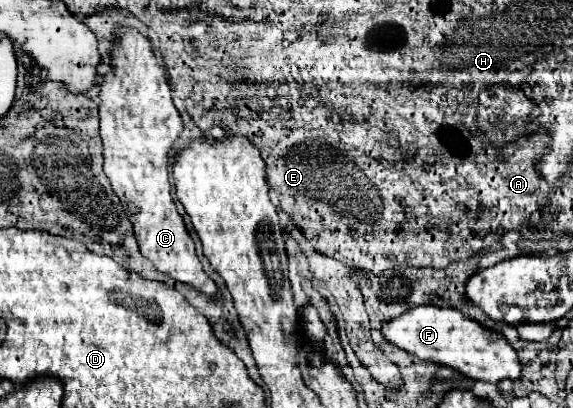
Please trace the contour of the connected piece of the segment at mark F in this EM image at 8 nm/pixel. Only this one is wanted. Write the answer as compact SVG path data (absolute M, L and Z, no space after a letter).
M419 305L403 313L401 317L383 323L383 335L399 349L439 365L447 365L469 379L499 383L501 379L519 379L521 361L511 343L499 333L477 321L465 317L457 309L439 309L435 305Z

